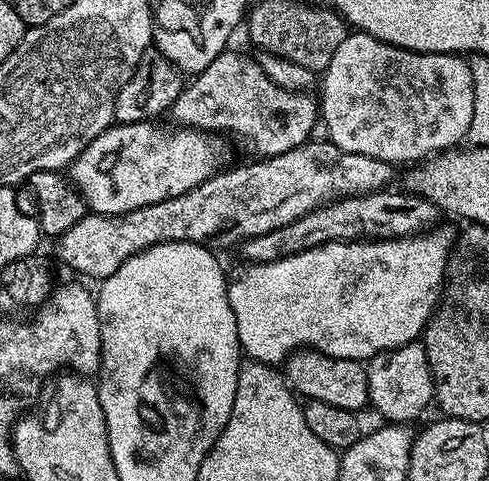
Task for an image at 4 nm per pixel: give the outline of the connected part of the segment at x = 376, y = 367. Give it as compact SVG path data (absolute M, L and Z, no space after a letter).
M420 341L408 342L394 350L377 354L367 362L369 406L382 414L389 424L413 424L434 401L433 377L427 352Z

